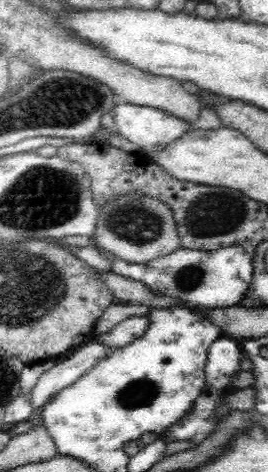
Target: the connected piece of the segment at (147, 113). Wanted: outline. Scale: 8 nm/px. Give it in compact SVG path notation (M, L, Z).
M119 102L111 111L117 134L143 151L161 147L180 138L188 130L188 121L162 109Z

